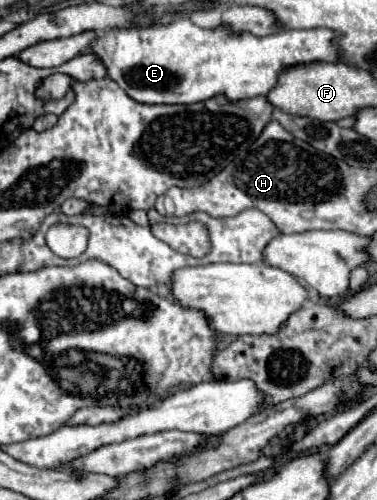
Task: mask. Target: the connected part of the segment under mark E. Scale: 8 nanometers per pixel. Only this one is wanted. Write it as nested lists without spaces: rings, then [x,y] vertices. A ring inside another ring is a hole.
[[[181,17],[167,25],[157,23],[153,27],[109,29],[93,43],[93,53],[103,59],[109,77],[139,103],[197,103],[219,93],[231,101],[239,101],[257,97],[261,93],[267,95],[277,85],[283,69],[317,61],[339,61],[339,47],[335,45],[335,39],[339,37],[341,35],[331,29],[287,29],[275,35],[257,37],[253,33],[231,31],[225,25],[203,29],[191,23],[187,17]]]

